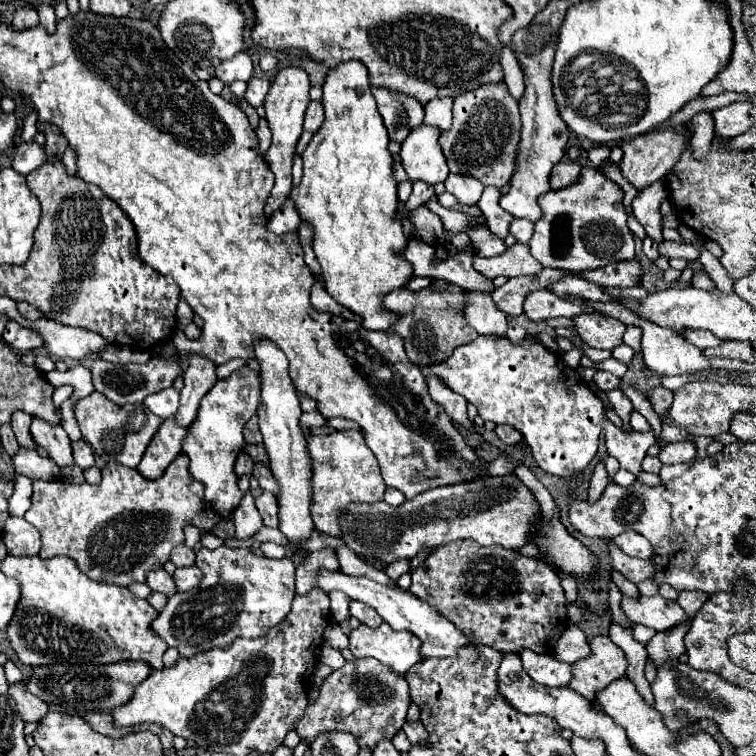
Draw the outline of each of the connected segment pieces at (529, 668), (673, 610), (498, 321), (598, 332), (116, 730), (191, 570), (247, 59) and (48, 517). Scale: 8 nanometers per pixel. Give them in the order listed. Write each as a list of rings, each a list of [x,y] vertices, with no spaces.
[[[530,649],[520,651],[522,665],[526,673],[540,685],[546,687],[566,687],[570,683],[572,675],[572,663],[560,661],[556,655],[546,653],[534,653]]]
[[[660,593],[652,597],[622,595],[620,607],[632,623],[640,623],[656,631],[666,631],[688,619],[688,615],[682,611],[682,607],[678,607],[676,601],[664,599]]]
[[[468,291],[468,305],[464,307],[464,315],[470,327],[478,331],[478,335],[494,335],[506,337],[508,319],[494,307],[490,295],[478,295]]]
[[[580,313],[572,317],[576,333],[594,349],[614,349],[622,343],[626,325],[614,317],[602,313]]]
[[[92,711],[92,713],[86,713],[86,715],[82,715],[82,717],[92,725],[92,729],[96,729],[96,731],[108,735],[108,737],[120,737],[120,735],[126,735],[126,733],[130,733],[130,731],[136,731],[134,725],[132,725],[132,727],[116,727],[110,713]]]
[[[196,565],[186,567],[186,569],[176,569],[174,579],[176,579],[178,591],[190,591],[190,589],[194,589],[194,587],[200,585],[200,581],[202,581],[202,571],[200,571]]]
[[[238,53],[234,59],[222,61],[216,67],[216,77],[222,79],[226,85],[232,81],[248,81],[254,73],[254,63],[248,53]]]
[[[180,453],[180,455],[166,467],[164,475],[158,477],[158,479],[146,479],[146,477],[142,477],[136,469],[124,467],[124,465],[120,465],[120,463],[110,461],[110,463],[106,463],[106,465],[102,467],[102,481],[100,481],[98,485],[92,485],[92,483],[86,483],[86,481],[84,481],[84,483],[72,483],[72,481],[66,481],[66,479],[34,481],[32,505],[30,505],[30,509],[26,511],[24,517],[26,517],[26,521],[30,521],[30,523],[40,531],[40,535],[42,535],[42,549],[40,549],[40,553],[38,553],[40,557],[44,557],[44,559],[50,559],[50,557],[56,557],[56,555],[72,557],[72,559],[78,563],[80,571],[86,573],[90,579],[94,579],[94,581],[98,581],[98,583],[114,583],[114,585],[128,587],[128,585],[132,585],[132,583],[144,583],[148,571],[152,571],[152,569],[162,569],[162,567],[164,567],[164,563],[170,559],[170,551],[172,551],[174,547],[178,547],[178,545],[184,543],[184,527],[186,527],[186,525],[194,525],[194,527],[198,527],[202,533],[210,533],[210,531],[222,521],[222,517],[210,509],[210,506],[204,501],[204,485],[196,479],[192,479],[192,475],[190,475],[190,471],[188,471],[188,467],[186,467],[186,455]]]

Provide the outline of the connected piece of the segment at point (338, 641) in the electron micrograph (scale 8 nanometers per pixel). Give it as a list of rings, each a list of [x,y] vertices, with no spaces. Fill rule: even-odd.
[[[330,623],[330,627],[326,627],[326,635],[324,635],[324,641],[328,641],[334,649],[342,651],[342,649],[348,649],[348,637],[342,633],[340,625],[338,623]]]

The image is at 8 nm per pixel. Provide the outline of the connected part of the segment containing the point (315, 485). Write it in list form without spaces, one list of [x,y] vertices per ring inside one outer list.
[[[336,431],[332,435],[306,437],[312,459],[312,519],[318,531],[332,537],[342,535],[342,519],[350,503],[376,503],[384,499],[386,485],[374,453],[366,447],[360,431]]]

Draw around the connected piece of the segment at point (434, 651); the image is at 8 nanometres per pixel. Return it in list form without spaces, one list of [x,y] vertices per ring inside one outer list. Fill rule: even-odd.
[[[320,569],[316,573],[316,579],[318,579],[318,587],[324,591],[324,593],[330,593],[330,591],[342,591],[346,593],[350,599],[356,599],[356,601],[362,601],[370,607],[374,607],[378,611],[378,615],[390,625],[390,627],[396,627],[396,629],[408,629],[412,631],[420,641],[422,641],[422,651],[420,651],[420,657],[422,659],[430,659],[430,657],[448,657],[448,655],[454,655],[460,647],[466,645],[466,637],[462,635],[462,631],[458,631],[454,627],[452,621],[448,621],[446,617],[438,615],[434,611],[434,607],[430,607],[428,603],[422,603],[418,601],[410,591],[402,591],[402,589],[392,589],[392,587],[386,587],[386,585],[380,585],[380,583],[374,583],[366,577],[352,577],[352,575],[346,575],[342,571],[330,571],[330,569]]]

